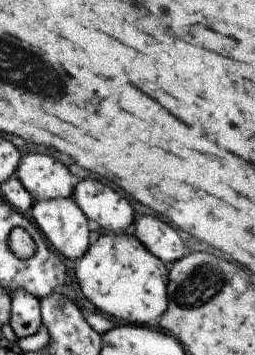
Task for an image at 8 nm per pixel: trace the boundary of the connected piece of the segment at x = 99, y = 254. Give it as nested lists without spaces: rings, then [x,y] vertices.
[[[103,234],[87,253],[76,261],[75,274],[87,300],[91,300],[104,316],[123,320],[129,325],[155,325],[167,311],[169,267],[150,254],[133,235]]]

